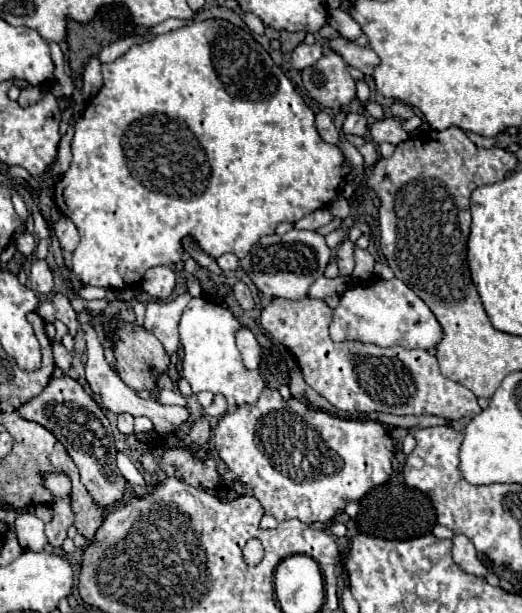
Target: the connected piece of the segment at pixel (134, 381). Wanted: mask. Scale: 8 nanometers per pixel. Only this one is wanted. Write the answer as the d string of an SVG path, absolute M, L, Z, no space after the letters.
M122 310L118 314L120 320L124 320L124 324L118 326L118 332L112 332L112 342L114 342L114 356L116 356L116 370L118 376L122 378L122 382L134 390L148 390L152 394L158 394L158 380L154 380L154 374L162 376L166 374L168 366L170 366L170 358L164 352L162 344L158 342L158 338L144 330L144 328L132 328L130 322L134 322L134 312L132 310Z

